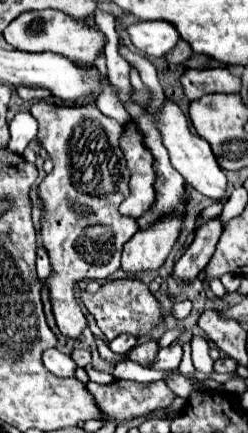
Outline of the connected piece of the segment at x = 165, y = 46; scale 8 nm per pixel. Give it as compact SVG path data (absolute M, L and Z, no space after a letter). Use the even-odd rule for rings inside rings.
M139 21L127 27L133 45L151 57L167 55L179 41L177 29L169 21Z

